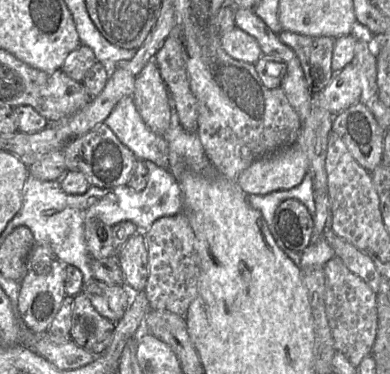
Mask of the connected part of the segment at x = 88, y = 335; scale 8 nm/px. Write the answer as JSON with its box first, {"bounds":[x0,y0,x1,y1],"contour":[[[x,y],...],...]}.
{"bounds":[71,292,116,355],"contour":[[[83,292],[73,298],[71,341],[94,355],[102,355],[112,341],[116,323],[99,314]]]}

